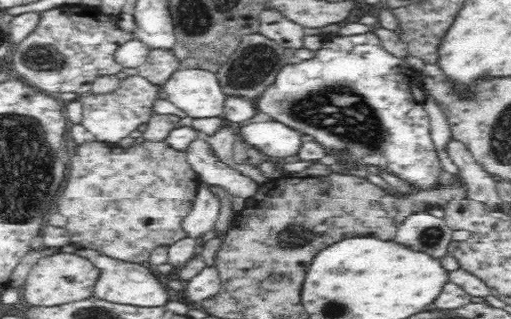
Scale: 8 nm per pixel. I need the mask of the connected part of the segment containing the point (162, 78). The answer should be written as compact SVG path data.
M150 50L146 61L137 68L137 75L162 87L178 69L180 62L171 50Z

